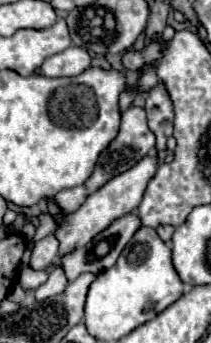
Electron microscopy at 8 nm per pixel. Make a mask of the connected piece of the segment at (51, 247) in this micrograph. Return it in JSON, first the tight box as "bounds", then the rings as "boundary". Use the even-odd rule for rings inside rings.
{"bounds":[29,234,59,270],"boundary":[[[53,234],[45,236],[41,242],[35,244],[33,248],[33,254],[31,254],[31,260],[29,260],[29,266],[33,270],[47,270],[47,266],[55,264],[57,256],[59,256],[59,250],[57,250],[59,242],[55,240]]]}

